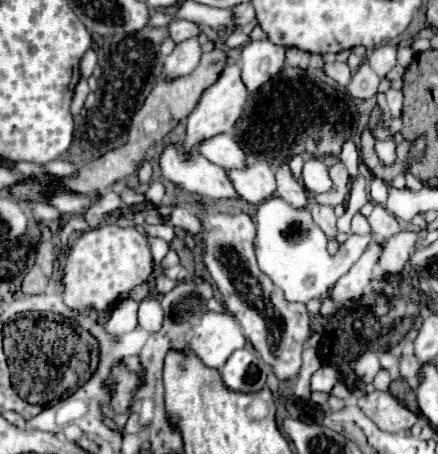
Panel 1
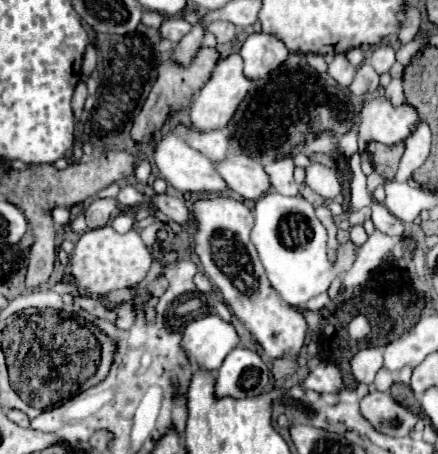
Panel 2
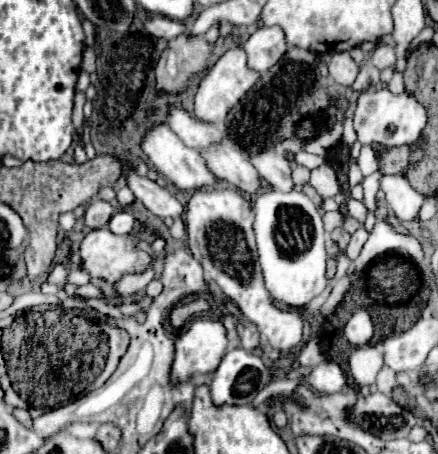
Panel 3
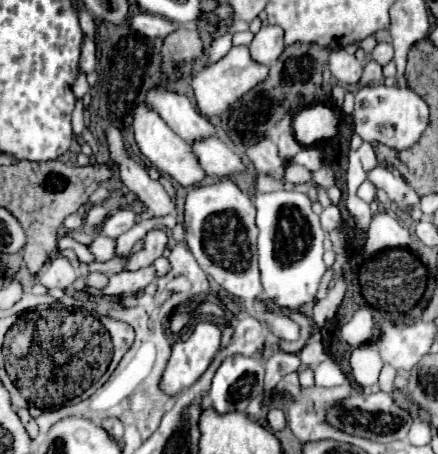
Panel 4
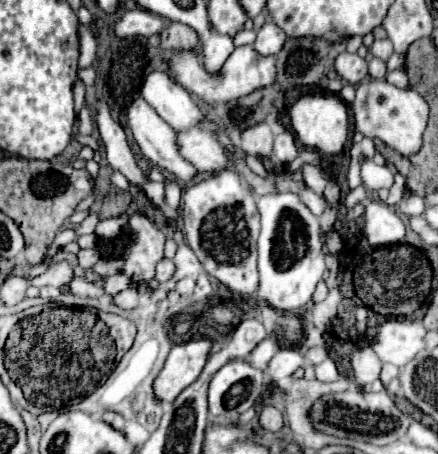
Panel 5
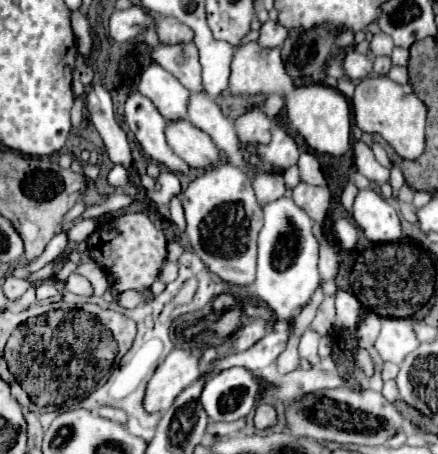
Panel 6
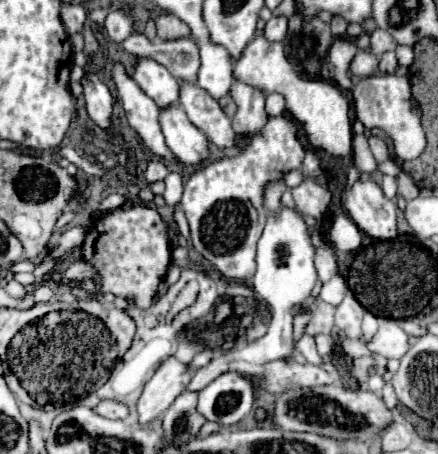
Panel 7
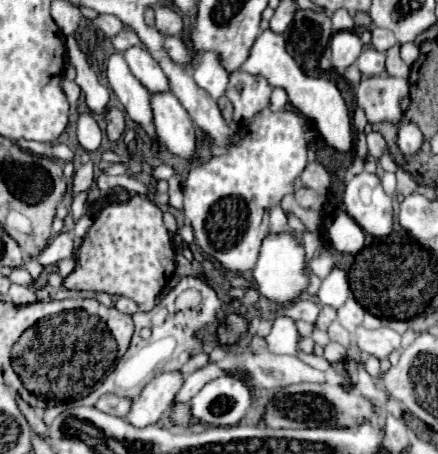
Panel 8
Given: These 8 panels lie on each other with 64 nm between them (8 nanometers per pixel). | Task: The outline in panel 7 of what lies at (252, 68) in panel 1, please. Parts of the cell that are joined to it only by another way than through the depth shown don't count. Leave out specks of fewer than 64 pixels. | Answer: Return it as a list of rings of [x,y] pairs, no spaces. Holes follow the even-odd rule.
[[[272,16],[266,22],[264,34],[268,40],[284,40],[286,32],[288,32],[288,18],[286,16]]]

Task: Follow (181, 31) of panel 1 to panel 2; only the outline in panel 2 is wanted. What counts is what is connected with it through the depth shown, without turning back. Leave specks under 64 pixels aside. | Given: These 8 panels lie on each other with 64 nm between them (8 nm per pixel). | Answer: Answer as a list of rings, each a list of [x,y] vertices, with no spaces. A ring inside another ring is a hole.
[[[166,18],[162,24],[160,24],[160,28],[158,28],[158,32],[160,32],[160,36],[162,38],[166,38],[166,40],[170,40],[170,42],[180,42],[182,40],[182,36],[190,30],[192,26],[190,26],[190,22],[186,22],[184,18]]]

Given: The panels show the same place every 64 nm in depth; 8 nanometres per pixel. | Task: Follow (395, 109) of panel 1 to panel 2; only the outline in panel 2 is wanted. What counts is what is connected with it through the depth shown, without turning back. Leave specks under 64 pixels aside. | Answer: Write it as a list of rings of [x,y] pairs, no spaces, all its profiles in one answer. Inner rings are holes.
[[[392,78],[392,82],[386,86],[386,94],[392,100],[392,104],[400,104],[404,100],[404,90],[402,90],[402,80]]]

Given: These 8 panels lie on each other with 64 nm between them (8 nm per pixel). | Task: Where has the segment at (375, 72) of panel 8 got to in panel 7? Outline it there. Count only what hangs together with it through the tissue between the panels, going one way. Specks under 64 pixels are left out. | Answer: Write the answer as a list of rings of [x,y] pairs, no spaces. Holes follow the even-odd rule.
[[[362,50],[354,56],[354,60],[350,64],[350,70],[354,72],[354,76],[366,78],[366,76],[374,76],[378,72],[378,64],[380,64],[378,56],[374,56],[368,50]]]

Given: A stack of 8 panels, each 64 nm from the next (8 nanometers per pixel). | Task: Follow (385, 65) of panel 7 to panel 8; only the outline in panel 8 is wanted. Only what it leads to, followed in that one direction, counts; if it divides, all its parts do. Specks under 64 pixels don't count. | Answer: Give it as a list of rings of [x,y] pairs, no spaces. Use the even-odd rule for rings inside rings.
[[[394,44],[388,52],[388,60],[386,60],[386,72],[390,76],[400,76],[404,80],[408,80],[410,76],[410,66],[406,62],[402,62],[400,58],[400,44]]]

